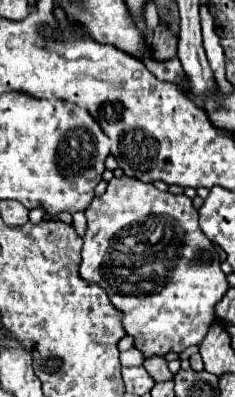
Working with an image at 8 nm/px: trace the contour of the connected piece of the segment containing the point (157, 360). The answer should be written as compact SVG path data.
M147 357L143 367L149 371L149 375L155 379L155 381L167 381L173 377L173 373L169 371L167 367L167 361L165 357Z

